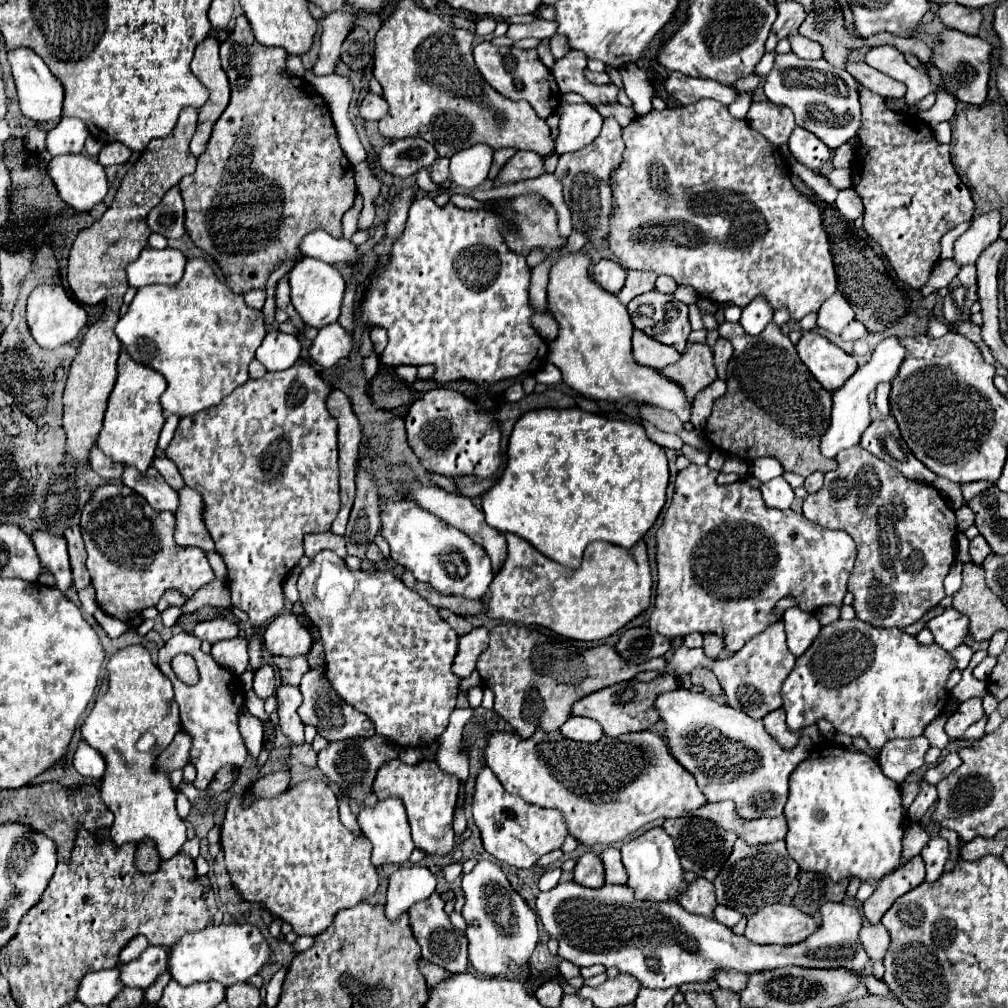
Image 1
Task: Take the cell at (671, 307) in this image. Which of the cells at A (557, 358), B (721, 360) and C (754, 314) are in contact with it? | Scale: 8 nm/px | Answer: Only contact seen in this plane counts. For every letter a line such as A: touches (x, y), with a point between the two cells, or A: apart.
A: touches (629, 316)
B: apart
C: apart

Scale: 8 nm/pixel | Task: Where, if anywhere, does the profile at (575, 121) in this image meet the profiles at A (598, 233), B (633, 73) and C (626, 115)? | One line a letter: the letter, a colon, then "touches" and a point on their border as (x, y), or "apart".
A: touches (588, 144)
B: apart
C: touches (599, 113)

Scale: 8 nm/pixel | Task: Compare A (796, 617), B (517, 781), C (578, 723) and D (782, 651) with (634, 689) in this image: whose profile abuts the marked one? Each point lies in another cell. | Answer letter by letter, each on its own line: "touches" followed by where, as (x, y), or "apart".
A: apart
B: touches (624, 733)
C: touches (592, 719)
D: touches (671, 673)

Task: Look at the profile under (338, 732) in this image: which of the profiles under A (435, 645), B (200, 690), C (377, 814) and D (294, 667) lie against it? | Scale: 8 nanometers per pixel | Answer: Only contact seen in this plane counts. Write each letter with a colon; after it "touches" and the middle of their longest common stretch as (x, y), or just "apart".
A: touches (348, 703)
B: apart
C: apart
D: touches (302, 676)

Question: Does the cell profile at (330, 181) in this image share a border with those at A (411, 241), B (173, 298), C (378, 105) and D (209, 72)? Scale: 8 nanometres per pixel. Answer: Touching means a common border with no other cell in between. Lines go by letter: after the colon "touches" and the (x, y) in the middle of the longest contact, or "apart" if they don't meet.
A: apart
B: touches (230, 287)
C: apart
D: touches (226, 106)

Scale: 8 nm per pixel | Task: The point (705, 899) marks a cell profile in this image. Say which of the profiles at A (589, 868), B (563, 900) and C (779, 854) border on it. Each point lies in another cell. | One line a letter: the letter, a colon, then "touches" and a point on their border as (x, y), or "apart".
A: apart
B: touches (692, 912)
C: touches (714, 892)

